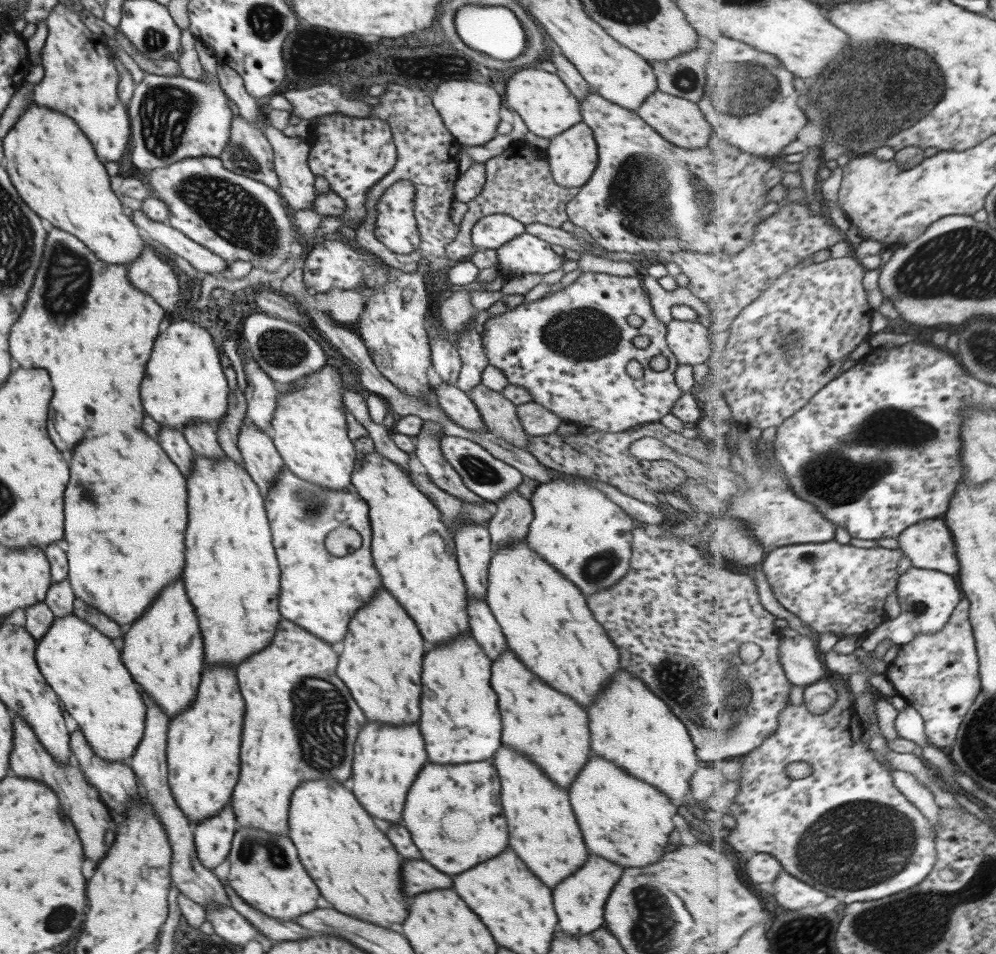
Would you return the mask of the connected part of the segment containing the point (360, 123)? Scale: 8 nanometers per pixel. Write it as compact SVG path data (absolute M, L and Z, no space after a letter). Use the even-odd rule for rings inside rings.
M340 112L324 114L316 118L317 125L311 128L304 140L309 147L308 169L314 176L325 178L331 192L335 192L347 205L339 216L343 222L360 220L365 216L365 194L369 188L381 180L395 165L396 148L392 131L381 119L356 119Z

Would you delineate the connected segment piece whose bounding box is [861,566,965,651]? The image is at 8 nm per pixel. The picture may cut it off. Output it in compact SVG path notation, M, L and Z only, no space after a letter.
M913 566L899 577L896 592L901 608L900 615L881 623L864 639L861 646L865 650L874 651L885 639L890 639L894 644L901 646L909 644L919 634L941 632L949 624L951 616L965 595L951 574Z

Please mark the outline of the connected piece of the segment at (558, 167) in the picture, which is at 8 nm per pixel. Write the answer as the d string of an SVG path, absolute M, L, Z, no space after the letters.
M583 121L550 139L542 154L548 162L553 182L565 188L583 186L597 166L596 143L592 131Z

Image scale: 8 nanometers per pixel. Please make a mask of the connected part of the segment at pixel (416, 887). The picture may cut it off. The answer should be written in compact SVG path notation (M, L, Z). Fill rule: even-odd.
M403 862L401 876L405 882L405 894L415 896L427 890L447 890L451 888L451 878L429 866L427 862Z

